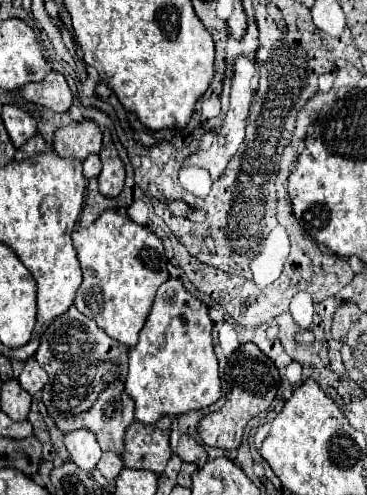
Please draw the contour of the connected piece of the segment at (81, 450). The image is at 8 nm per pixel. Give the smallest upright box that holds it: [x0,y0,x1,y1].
[65,429,103,471]

